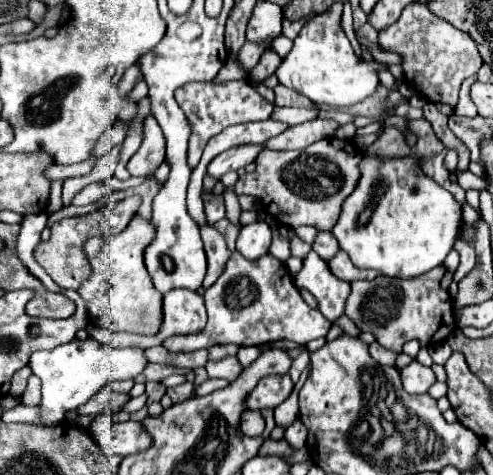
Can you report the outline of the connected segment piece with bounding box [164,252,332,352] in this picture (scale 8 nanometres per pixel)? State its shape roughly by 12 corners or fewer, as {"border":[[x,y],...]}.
{"border":[[232,252],[200,334],[168,350],[308,344],[332,326],[272,254]]}

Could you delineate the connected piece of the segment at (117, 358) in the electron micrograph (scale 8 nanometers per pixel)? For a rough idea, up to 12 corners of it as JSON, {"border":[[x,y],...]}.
{"border":[[74,338],[34,352],[42,424],[60,424],[112,380],[148,366],[144,348]]}

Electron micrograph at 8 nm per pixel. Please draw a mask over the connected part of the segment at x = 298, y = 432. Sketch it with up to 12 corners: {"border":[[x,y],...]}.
{"border":[[300,418],[288,426],[292,448],[302,448],[306,442],[306,426]]}

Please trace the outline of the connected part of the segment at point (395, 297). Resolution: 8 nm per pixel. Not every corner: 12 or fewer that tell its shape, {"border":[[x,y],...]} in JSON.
{"border":[[446,268],[352,282],[350,316],[378,344],[422,348],[456,328]]}

